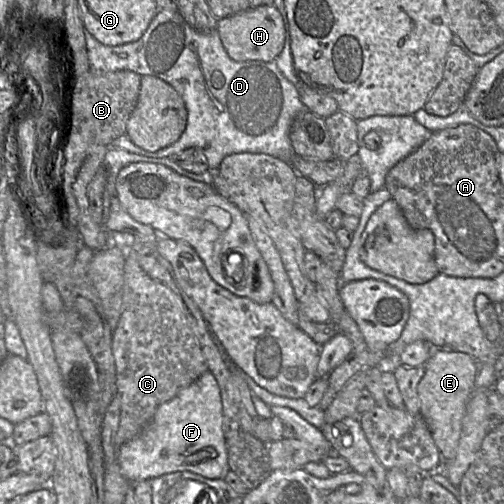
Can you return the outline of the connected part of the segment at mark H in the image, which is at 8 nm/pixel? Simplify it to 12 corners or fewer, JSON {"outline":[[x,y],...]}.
{"outline":[[258,6],[218,20],[237,62],[274,62],[285,43],[281,13]]}

